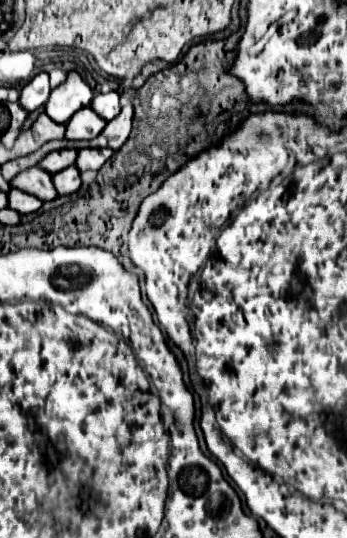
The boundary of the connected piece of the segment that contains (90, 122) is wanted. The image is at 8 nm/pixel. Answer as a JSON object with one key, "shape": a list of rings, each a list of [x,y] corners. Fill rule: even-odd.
{"shape":[[[92,108],[78,110],[66,124],[66,140],[92,140],[102,132],[106,120],[100,118]]]}

